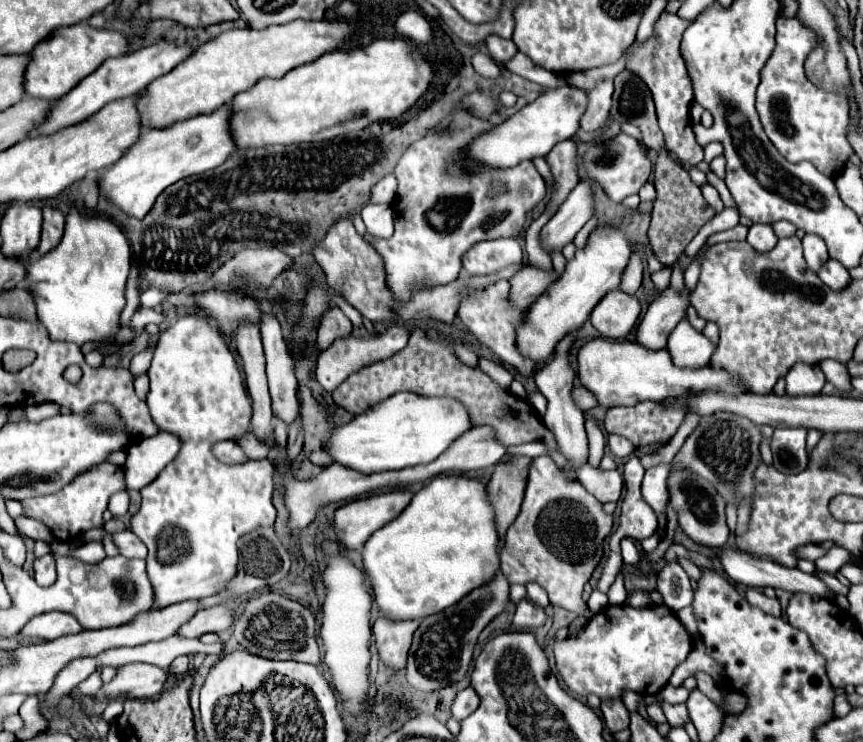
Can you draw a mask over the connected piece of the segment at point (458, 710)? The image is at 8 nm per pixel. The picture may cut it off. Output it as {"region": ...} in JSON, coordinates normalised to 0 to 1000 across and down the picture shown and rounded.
{"region":[[[540,926],[540,929],[538,929],[538,931],[533,931],[533,934],[531,934],[531,939],[526,942],[524,964],[526,964],[531,972],[535,972],[535,969],[540,969],[545,961],[549,961],[549,958],[552,958],[554,947],[556,947],[556,942],[554,942],[552,931],[549,931],[547,926]]]}

